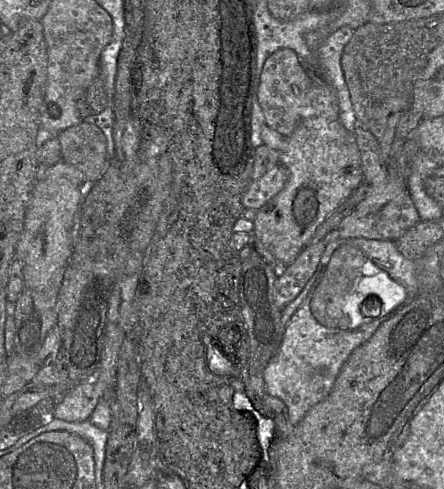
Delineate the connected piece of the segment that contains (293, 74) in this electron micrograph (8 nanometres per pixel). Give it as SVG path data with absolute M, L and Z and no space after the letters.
M290 48L273 52L265 61L258 85L258 99L266 124L287 137L302 118L309 116L309 90L313 81L299 56Z

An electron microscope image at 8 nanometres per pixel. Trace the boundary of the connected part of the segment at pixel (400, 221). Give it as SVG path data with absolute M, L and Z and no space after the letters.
M415 140L400 141L399 149L387 160L386 179L380 184L368 184L364 199L325 236L323 241L327 244L333 240L354 237L396 241L418 223L420 216L408 189L408 176L411 172L411 159L420 150Z

